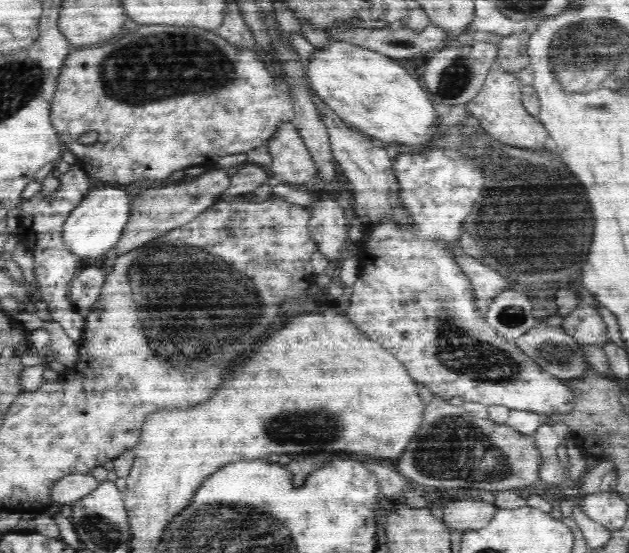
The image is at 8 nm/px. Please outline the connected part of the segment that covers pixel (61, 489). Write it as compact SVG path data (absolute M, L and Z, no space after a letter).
M64 474L46 486L47 501L73 505L92 492L97 484L98 481L90 474Z

